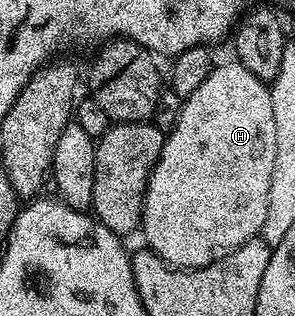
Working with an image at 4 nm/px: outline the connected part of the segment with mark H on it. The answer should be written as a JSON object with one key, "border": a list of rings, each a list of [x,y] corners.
{"border":[[[238,62],[223,64],[212,67],[209,78],[193,90],[193,94],[183,100],[183,108],[179,112],[179,117],[175,120],[175,125],[166,133],[163,149],[159,155],[159,160],[151,172],[151,177],[145,190],[143,199],[143,218],[141,221],[141,233],[147,239],[146,247],[152,252],[156,252],[166,264],[180,270],[190,270],[192,268],[204,268],[214,264],[216,260],[222,260],[229,255],[234,248],[239,248],[246,240],[256,239],[263,231],[265,214],[269,206],[269,190],[271,189],[271,179],[273,178],[273,166],[275,165],[275,147],[277,146],[277,126],[273,122],[273,102],[271,101],[271,89],[262,80],[258,80],[245,66]]]}

